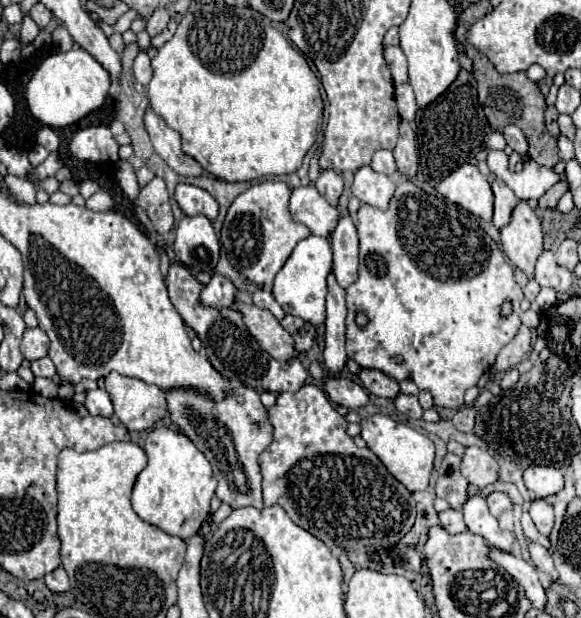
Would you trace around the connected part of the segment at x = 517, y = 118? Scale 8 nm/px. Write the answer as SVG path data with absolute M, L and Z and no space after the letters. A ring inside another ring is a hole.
M472 45L466 47L468 57L474 61L474 79L478 81L478 101L490 121L492 127L502 131L504 125L516 125L524 131L528 139L528 157L544 167L554 167L560 161L556 139L548 133L544 125L544 111L546 111L546 99L540 93L538 85L526 77L526 73L512 73L512 75L500 75L494 65L488 61L484 53L474 49Z

